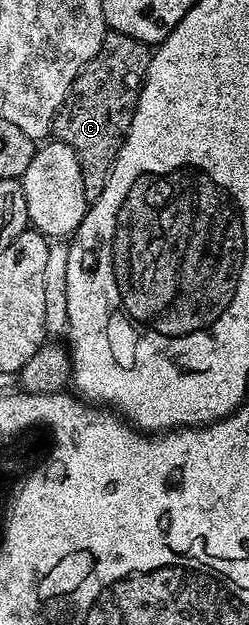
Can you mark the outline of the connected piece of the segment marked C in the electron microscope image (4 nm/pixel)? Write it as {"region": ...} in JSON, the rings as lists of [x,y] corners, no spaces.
{"region":[[[111,31],[101,41],[98,53],[83,66],[63,106],[55,114],[51,126],[54,138],[71,146],[79,158],[84,195],[88,201],[101,197],[111,166],[123,148],[152,54],[148,44],[120,31]]]}

